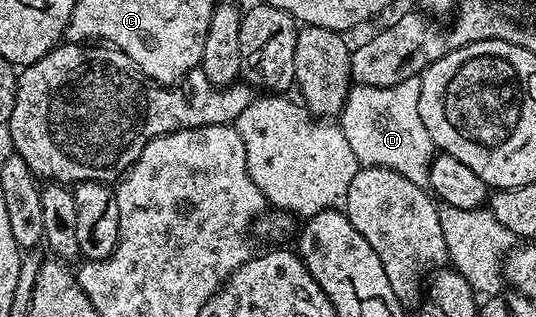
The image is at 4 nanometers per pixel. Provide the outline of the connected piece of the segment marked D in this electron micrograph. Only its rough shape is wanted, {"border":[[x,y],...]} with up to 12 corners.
{"border":[[418,76],[352,84],[337,124],[360,166],[430,186]]}

